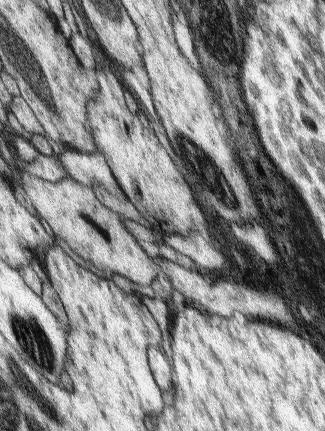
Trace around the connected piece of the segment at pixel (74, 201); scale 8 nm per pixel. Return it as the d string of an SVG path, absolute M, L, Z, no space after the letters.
M22 169L21 171L23 187L41 218L51 225L56 236L60 236L69 244L72 251L84 258L86 264L102 274L120 274L141 286L152 284L161 272L160 266L152 262L152 257L148 256L143 249L144 246L140 246L136 238L126 230L124 218L106 208L94 195L93 190L78 184L70 177L66 177L60 184L54 184Z

